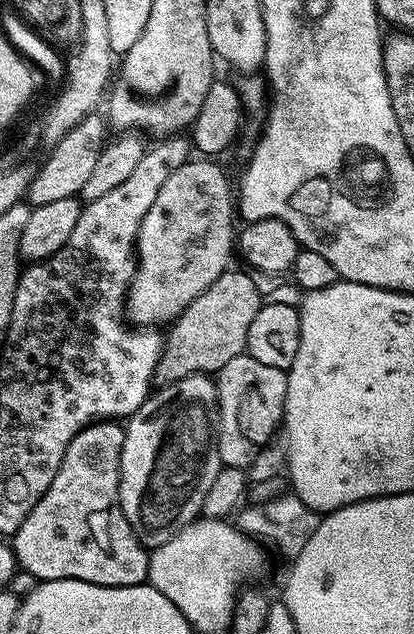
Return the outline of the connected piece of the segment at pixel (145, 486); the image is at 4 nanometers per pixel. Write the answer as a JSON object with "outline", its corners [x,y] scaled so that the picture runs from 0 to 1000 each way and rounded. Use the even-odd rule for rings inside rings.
{"outline":[[[459,591],[437,595],[437,601],[391,606],[374,614],[384,617],[370,618],[329,648],[324,644],[304,662],[287,735],[287,795],[338,864],[399,860],[440,831],[483,817],[495,781],[534,746],[514,667],[500,662],[500,642],[490,637],[490,603],[493,593]]]}

